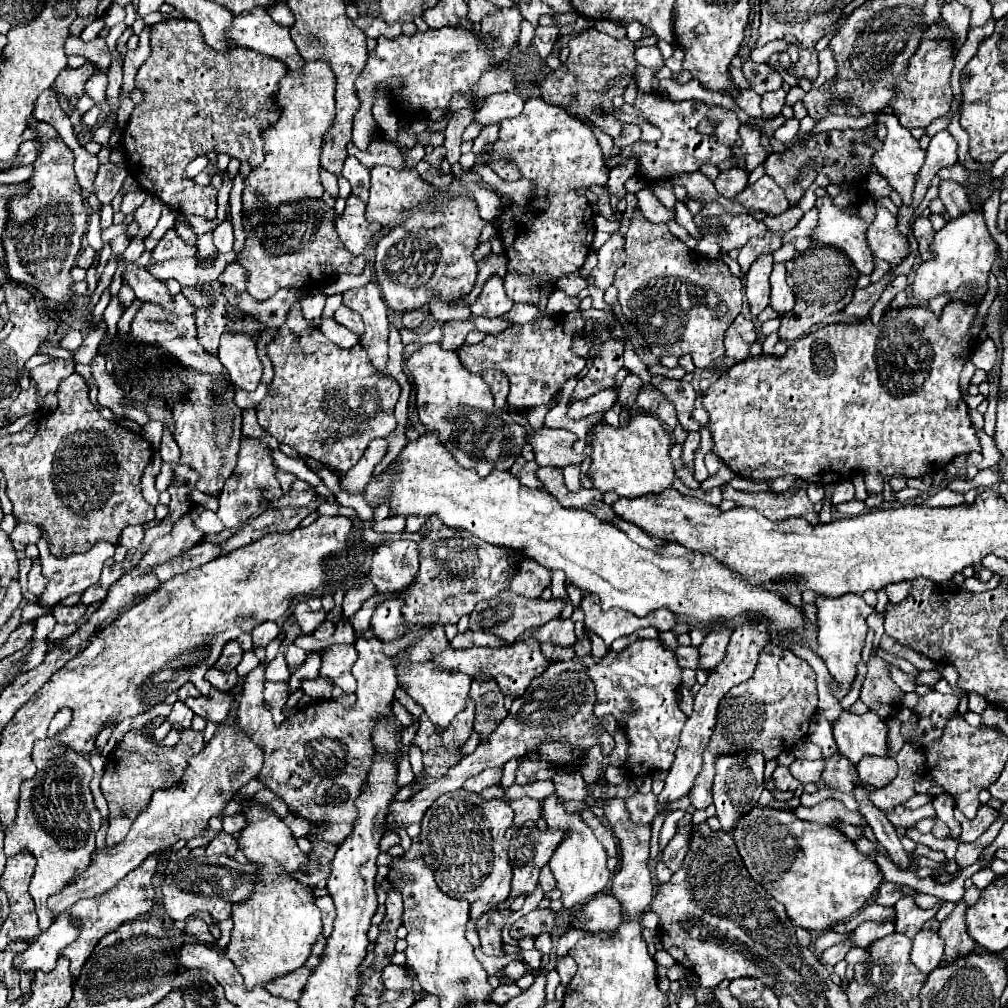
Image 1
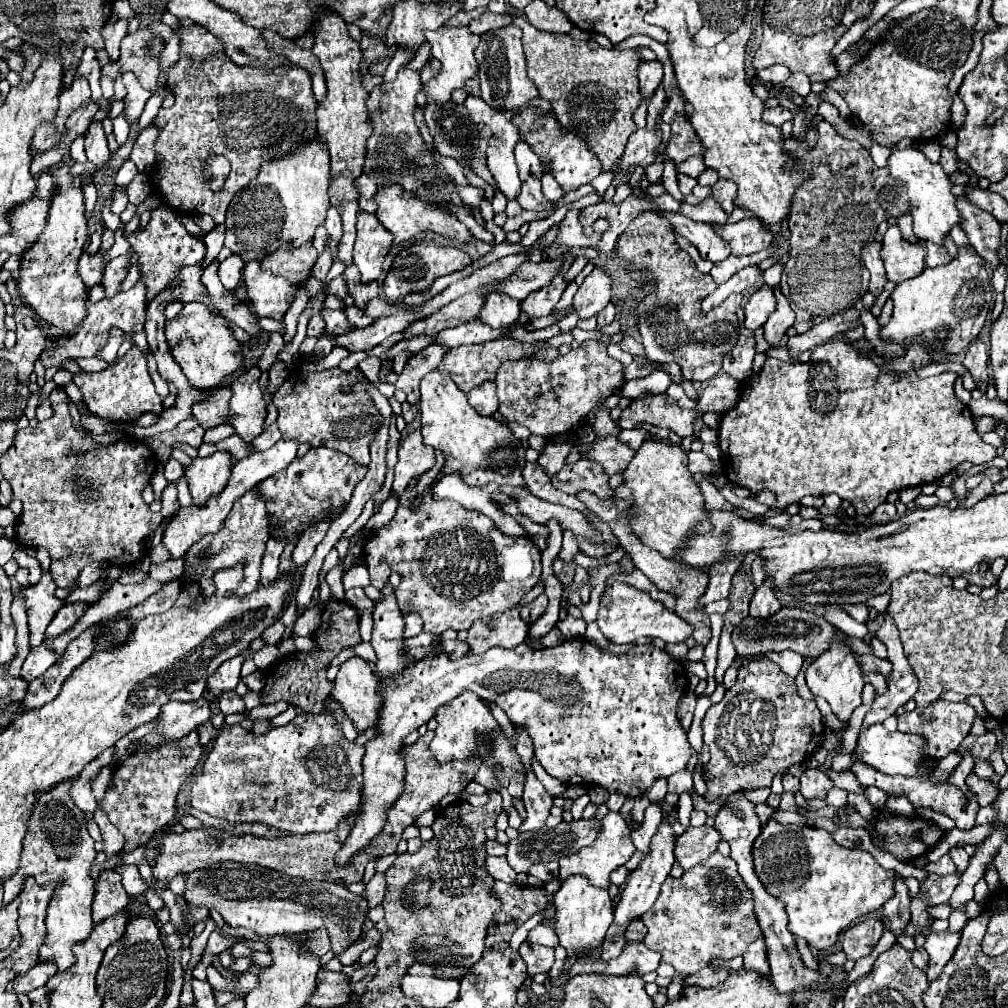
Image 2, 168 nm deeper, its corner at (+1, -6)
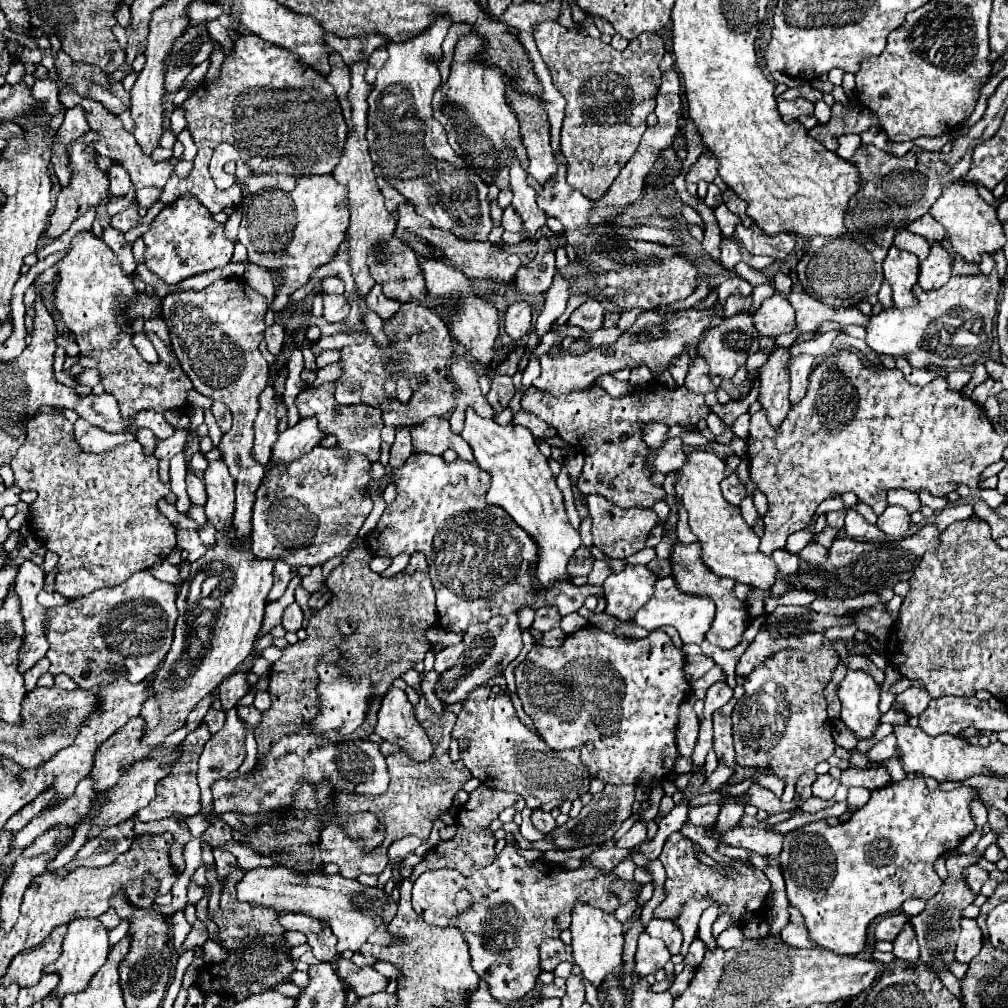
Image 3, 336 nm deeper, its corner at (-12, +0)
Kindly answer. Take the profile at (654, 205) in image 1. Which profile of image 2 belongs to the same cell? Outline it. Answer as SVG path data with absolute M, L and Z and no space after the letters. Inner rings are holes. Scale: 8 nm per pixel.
M666 212L664 214L666 220L670 220L672 230L678 236L688 238L700 252L702 258L710 260L710 262L722 262L724 258L730 256L730 246L712 230L710 224L702 224L702 222L694 222L690 218L684 218L676 212Z

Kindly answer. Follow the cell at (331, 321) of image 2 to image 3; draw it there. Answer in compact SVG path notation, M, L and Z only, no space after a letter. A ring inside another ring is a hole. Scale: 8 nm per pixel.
M323 294L323 302L325 302L325 310L323 310L323 318L327 322L343 322L343 318L347 318L347 310L351 306L347 306L347 300L343 296L329 296Z

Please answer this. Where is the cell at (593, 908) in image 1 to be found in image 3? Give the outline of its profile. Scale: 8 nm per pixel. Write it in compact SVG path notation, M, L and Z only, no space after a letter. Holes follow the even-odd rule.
M653 918L649 924L647 924L647 930L645 930L649 936L653 938L661 938L669 952L671 954L679 954L679 948L681 948L681 942L683 942L683 936L681 936L681 930L675 922L671 920L657 920Z

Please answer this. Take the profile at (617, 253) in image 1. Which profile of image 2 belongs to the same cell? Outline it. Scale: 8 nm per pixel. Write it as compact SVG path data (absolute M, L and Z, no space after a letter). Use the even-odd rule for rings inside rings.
M598 266L592 270L592 274L582 282L574 296L574 312L580 320L588 320L596 314L600 314L608 302L610 302L610 286L612 278L608 272L604 272L604 266Z

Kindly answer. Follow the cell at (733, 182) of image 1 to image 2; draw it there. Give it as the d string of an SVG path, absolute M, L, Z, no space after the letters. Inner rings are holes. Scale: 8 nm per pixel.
M718 180L714 186L714 200L722 206L722 210L726 214L732 214L734 210L734 192L736 192L736 184L732 180Z

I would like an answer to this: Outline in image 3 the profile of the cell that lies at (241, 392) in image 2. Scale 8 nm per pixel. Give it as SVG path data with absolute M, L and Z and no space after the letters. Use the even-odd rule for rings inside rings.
M271 384L265 386L263 394L259 396L259 414L253 424L255 442L253 442L253 456L257 462L267 464L271 458L271 450L279 438L277 432L277 404L275 404L275 390Z

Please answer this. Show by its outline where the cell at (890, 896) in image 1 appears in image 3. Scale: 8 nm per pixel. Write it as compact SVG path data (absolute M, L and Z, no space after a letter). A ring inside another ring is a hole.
M967 866L967 874L963 874L963 878L967 878L967 886L973 894L979 894L983 882L989 878L987 870L979 868L979 866Z

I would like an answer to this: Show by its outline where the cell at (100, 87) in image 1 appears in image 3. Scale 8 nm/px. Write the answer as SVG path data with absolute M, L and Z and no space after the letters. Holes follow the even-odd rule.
M113 162L109 168L107 168L107 176L109 176L109 190L113 196L125 196L129 186L131 186L131 178L127 174L127 170L123 168L121 162Z

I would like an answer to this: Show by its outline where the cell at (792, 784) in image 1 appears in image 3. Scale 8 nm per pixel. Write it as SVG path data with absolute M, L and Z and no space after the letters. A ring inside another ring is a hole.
M807 772L807 774L799 776L795 790L797 790L797 794L801 796L801 800L807 800L807 798L811 796L811 784L813 784L813 780L815 780L815 778L817 778L817 774L815 774L815 772Z

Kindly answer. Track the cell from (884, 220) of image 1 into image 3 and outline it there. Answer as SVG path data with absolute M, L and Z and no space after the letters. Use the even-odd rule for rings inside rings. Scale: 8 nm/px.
M931 244L929 256L919 266L919 278L917 284L925 290L941 288L949 276L951 276L951 254L943 250L941 244Z

